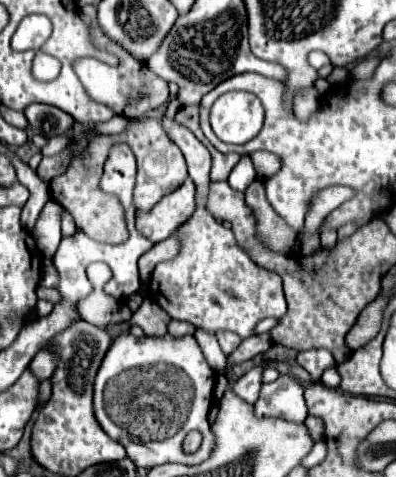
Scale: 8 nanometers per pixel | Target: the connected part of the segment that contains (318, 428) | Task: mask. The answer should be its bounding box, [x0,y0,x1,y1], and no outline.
[304,415,324,441]

